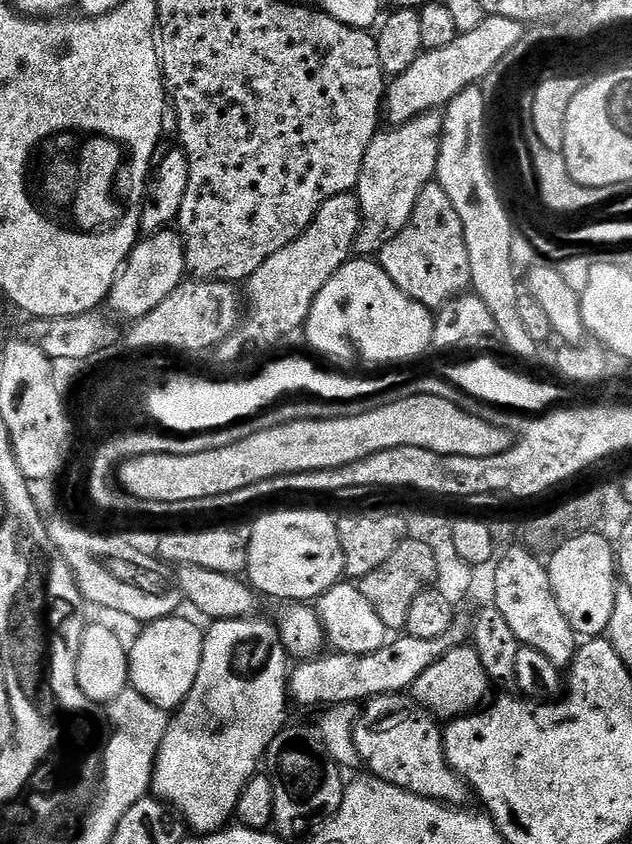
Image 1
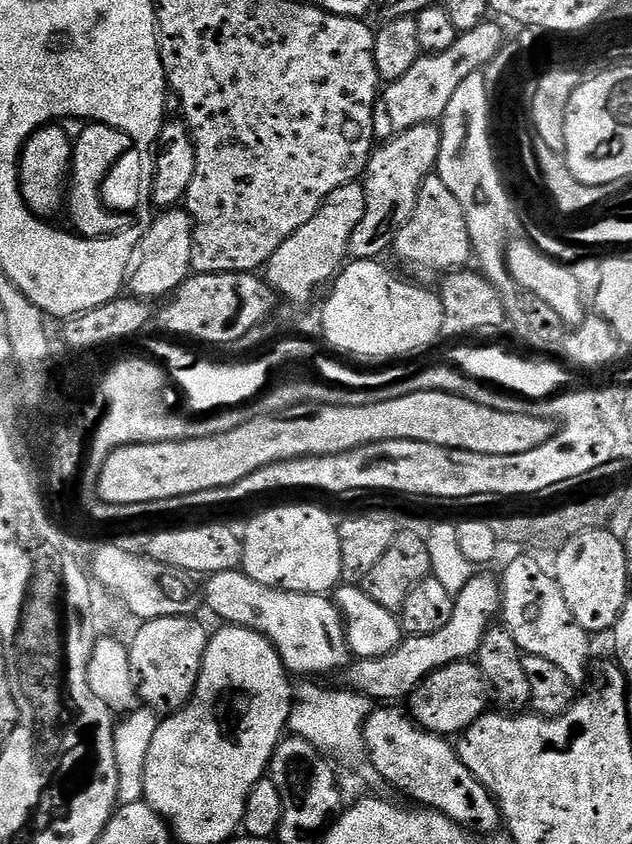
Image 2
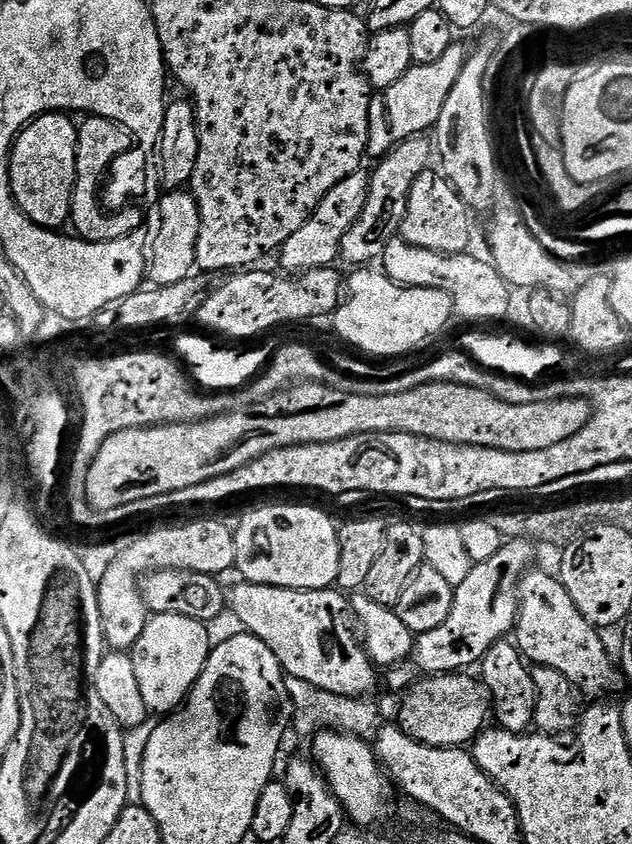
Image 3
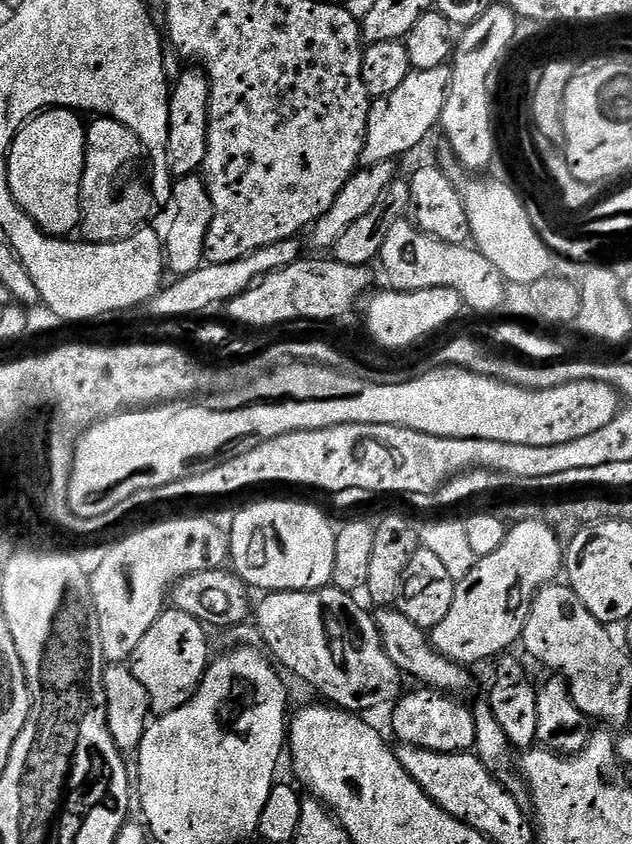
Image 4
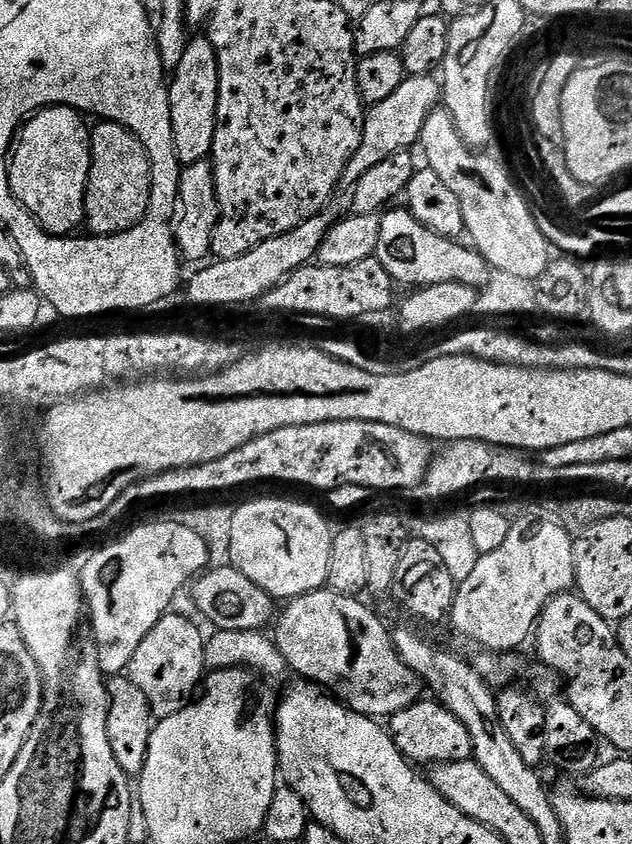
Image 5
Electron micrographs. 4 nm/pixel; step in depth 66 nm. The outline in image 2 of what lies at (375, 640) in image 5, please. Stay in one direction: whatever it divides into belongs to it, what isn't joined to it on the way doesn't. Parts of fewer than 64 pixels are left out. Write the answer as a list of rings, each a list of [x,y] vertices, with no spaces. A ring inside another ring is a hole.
[[[216,570],[211,573],[208,581],[202,584],[202,600],[214,615],[228,626],[237,628],[253,628],[261,632],[276,648],[289,673],[301,672],[304,678],[320,678],[323,672],[336,672],[347,669],[350,664],[348,634],[344,631],[344,617],[339,608],[327,595],[311,596],[305,592],[287,592],[281,588],[262,586],[262,582],[254,582],[242,570]]]

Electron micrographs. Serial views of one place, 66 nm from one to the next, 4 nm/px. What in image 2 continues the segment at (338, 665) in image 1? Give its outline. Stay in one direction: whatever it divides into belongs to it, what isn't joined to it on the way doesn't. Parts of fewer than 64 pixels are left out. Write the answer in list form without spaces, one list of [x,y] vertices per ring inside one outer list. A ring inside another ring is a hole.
[[[474,574],[470,582],[466,582],[466,590],[462,590],[454,598],[450,622],[442,626],[434,634],[425,636],[409,635],[401,639],[397,648],[390,654],[379,656],[377,660],[357,659],[347,669],[347,687],[353,692],[369,696],[375,702],[400,702],[400,699],[411,697],[417,684],[421,684],[430,673],[447,664],[456,664],[459,660],[475,657],[480,643],[488,629],[493,627],[495,618],[502,608],[502,593],[499,579],[494,575],[480,576]]]

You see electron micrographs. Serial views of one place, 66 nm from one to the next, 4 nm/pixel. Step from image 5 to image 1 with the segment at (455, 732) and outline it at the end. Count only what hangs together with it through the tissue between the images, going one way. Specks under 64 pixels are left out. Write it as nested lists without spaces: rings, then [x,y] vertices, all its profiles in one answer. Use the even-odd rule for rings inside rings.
[[[457,646],[449,648],[439,660],[414,682],[410,689],[415,703],[427,715],[440,722],[456,719],[457,716],[469,715],[485,703],[484,695],[488,692],[490,681],[486,670],[482,666],[482,658],[478,658],[476,649],[471,646]],[[484,700],[484,701],[483,701]]]

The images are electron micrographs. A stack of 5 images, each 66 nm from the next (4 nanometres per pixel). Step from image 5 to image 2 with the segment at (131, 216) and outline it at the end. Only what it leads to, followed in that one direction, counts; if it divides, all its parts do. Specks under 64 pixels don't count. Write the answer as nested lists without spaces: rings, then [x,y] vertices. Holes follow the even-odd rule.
[[[103,122],[87,123],[85,128],[77,136],[73,145],[70,183],[66,204],[70,206],[70,220],[73,224],[73,231],[84,236],[87,240],[99,240],[102,237],[116,235],[119,232],[127,231],[132,220],[129,213],[111,212],[103,204],[101,199],[101,186],[105,176],[112,166],[126,151],[133,149],[132,139],[124,131]]]

